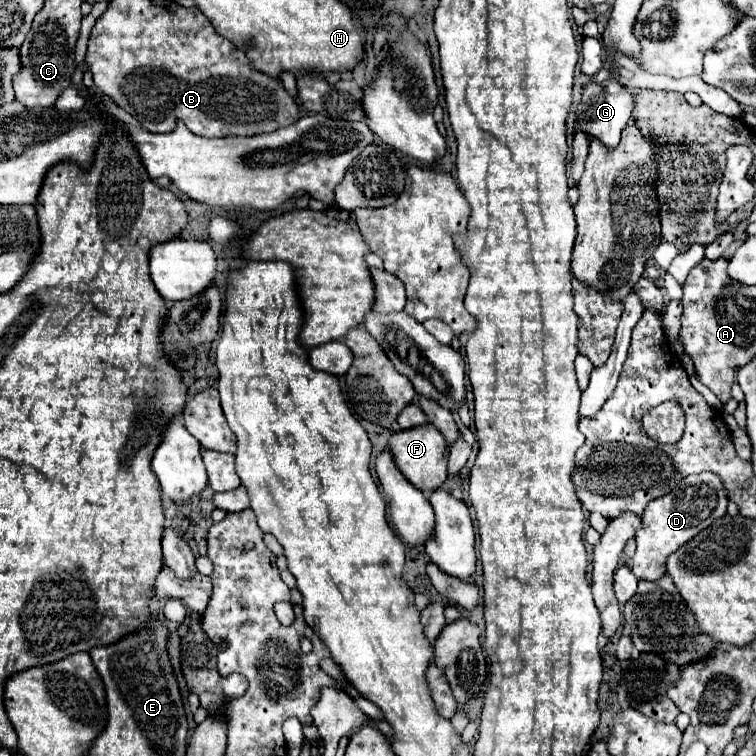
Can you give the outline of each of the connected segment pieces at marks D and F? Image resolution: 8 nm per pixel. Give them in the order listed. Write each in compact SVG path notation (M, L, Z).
M714 473L688 475L668 495L648 503L642 515L642 525L636 531L636 553L632 557L632 573L644 581L660 579L666 573L668 555L678 551L694 535L698 535L702 529L710 527L716 519L726 515L726 503L728 497L724 485Z
M424 423L422 427L412 427L412 429L404 429L404 431L396 431L390 437L390 449L394 453L398 469L422 493L432 493L432 491L440 489L442 483L446 481L446 477L448 477L448 469L446 469L448 441L444 439L444 435L440 435L440 431L436 431L436 427L432 427L432 423Z

